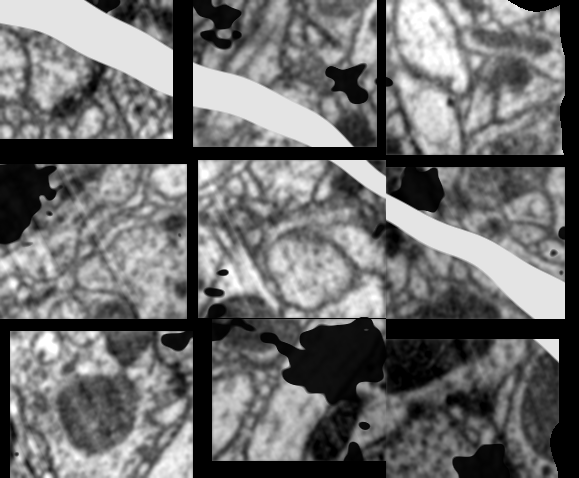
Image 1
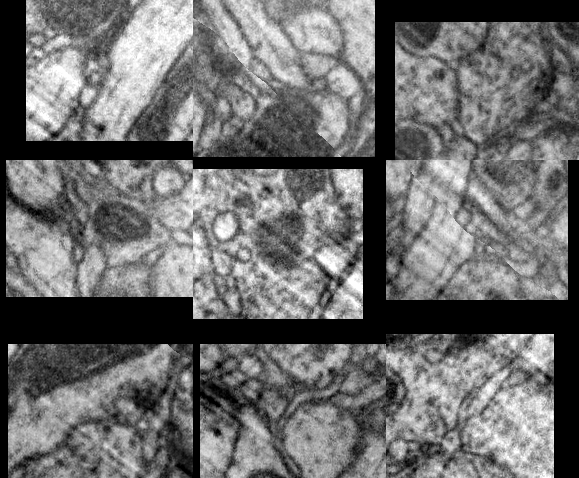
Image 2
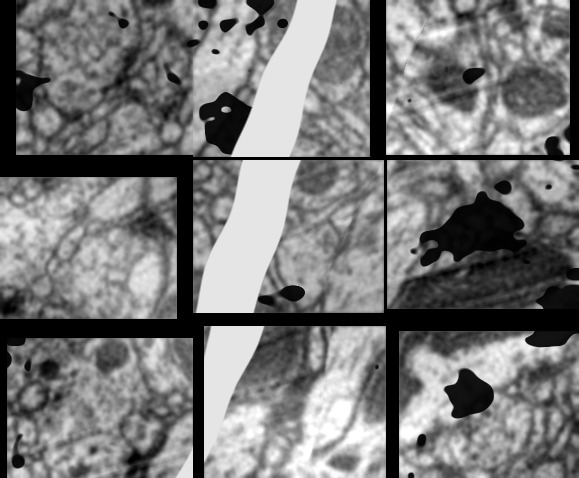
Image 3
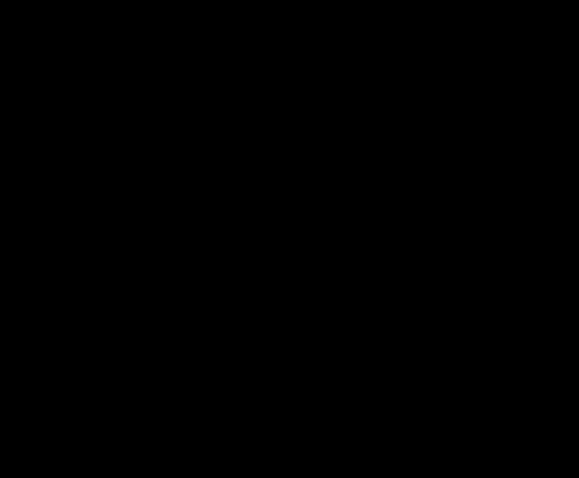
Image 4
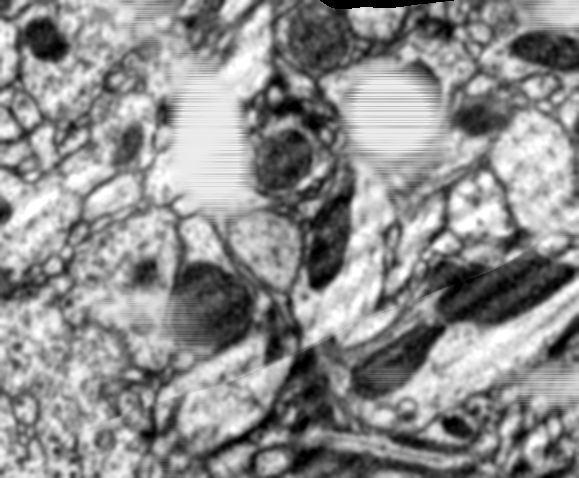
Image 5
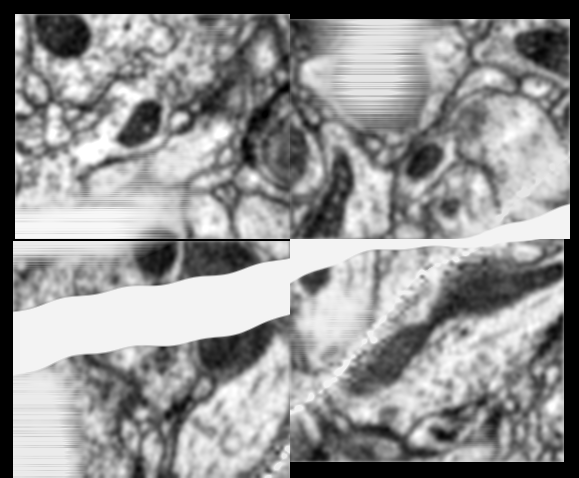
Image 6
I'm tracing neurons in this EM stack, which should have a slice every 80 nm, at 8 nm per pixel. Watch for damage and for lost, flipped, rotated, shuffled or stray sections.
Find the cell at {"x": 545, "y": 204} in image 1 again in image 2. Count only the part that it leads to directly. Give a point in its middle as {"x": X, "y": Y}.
{"x": 313, "y": 30}

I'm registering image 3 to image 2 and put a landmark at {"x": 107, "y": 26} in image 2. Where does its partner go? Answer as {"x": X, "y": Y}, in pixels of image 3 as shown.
{"x": 287, "y": 387}

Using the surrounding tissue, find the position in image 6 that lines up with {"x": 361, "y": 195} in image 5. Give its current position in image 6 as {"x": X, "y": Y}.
{"x": 355, "y": 201}

